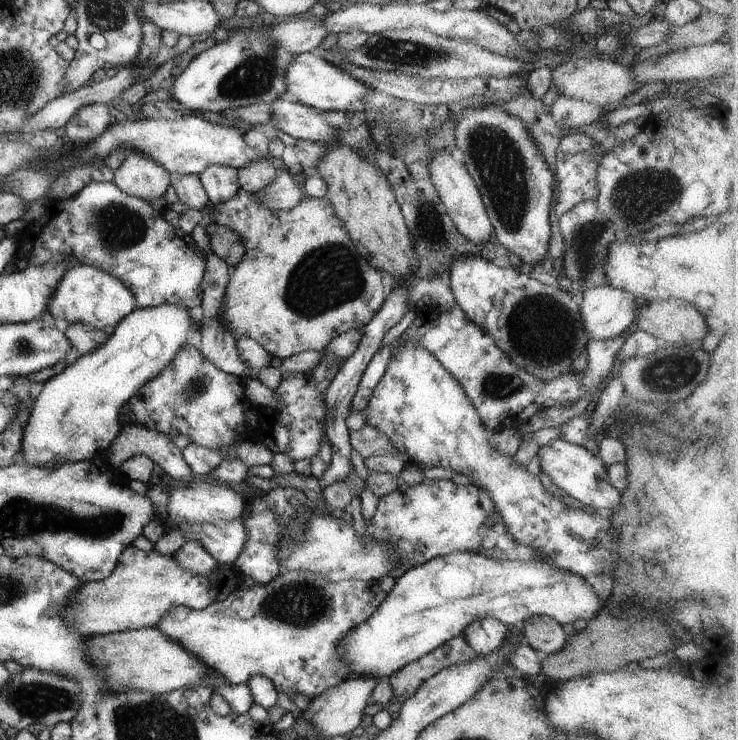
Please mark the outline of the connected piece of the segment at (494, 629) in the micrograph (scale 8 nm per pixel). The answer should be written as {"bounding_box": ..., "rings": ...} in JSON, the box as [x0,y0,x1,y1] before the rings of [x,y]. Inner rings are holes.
{"bounding_box":[462,618,508,655],"rings":[[[495,618],[473,620],[462,632],[466,642],[479,655],[496,652],[506,641],[508,626]]]}

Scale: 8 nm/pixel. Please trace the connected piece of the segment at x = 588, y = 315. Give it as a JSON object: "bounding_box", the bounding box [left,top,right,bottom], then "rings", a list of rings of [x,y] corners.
{"bounding_box":[579,284,642,341],"rings":[[[610,284],[605,287],[586,289],[582,303],[579,304],[579,311],[585,333],[589,334],[589,340],[607,341],[624,334],[630,325],[634,324],[638,308],[642,304],[632,293],[617,289]]]}

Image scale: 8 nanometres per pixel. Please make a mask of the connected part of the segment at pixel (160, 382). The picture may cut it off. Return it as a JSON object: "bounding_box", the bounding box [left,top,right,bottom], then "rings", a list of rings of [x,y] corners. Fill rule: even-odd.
{"bounding_box":[120,343,251,449],"rings":[[[191,343],[173,356],[161,374],[145,382],[129,398],[121,410],[120,420],[160,431],[169,437],[184,435],[190,437],[190,443],[215,449],[250,438],[251,432],[244,422],[248,408],[251,406],[240,378],[218,370],[201,355],[197,344]]]}

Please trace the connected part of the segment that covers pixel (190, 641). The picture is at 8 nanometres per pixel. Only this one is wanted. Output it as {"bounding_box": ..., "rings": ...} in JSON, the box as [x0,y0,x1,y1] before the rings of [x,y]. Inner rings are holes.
{"bounding_box":[154,571,386,700],"rings":[[[286,571],[263,585],[257,584],[249,589],[230,589],[222,599],[203,609],[187,606],[171,608],[154,627],[165,637],[182,645],[207,667],[218,670],[231,685],[245,683],[253,674],[260,673],[291,699],[295,692],[300,692],[312,700],[316,695],[350,678],[348,669],[337,653],[337,642],[352,627],[364,622],[386,595],[377,581],[350,579],[333,583],[312,573]]]}

